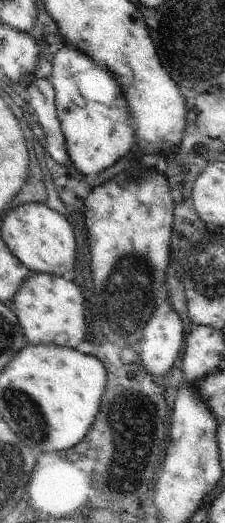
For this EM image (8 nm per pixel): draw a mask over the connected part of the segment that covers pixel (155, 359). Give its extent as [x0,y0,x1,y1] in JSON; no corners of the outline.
[140,302,184,376]

